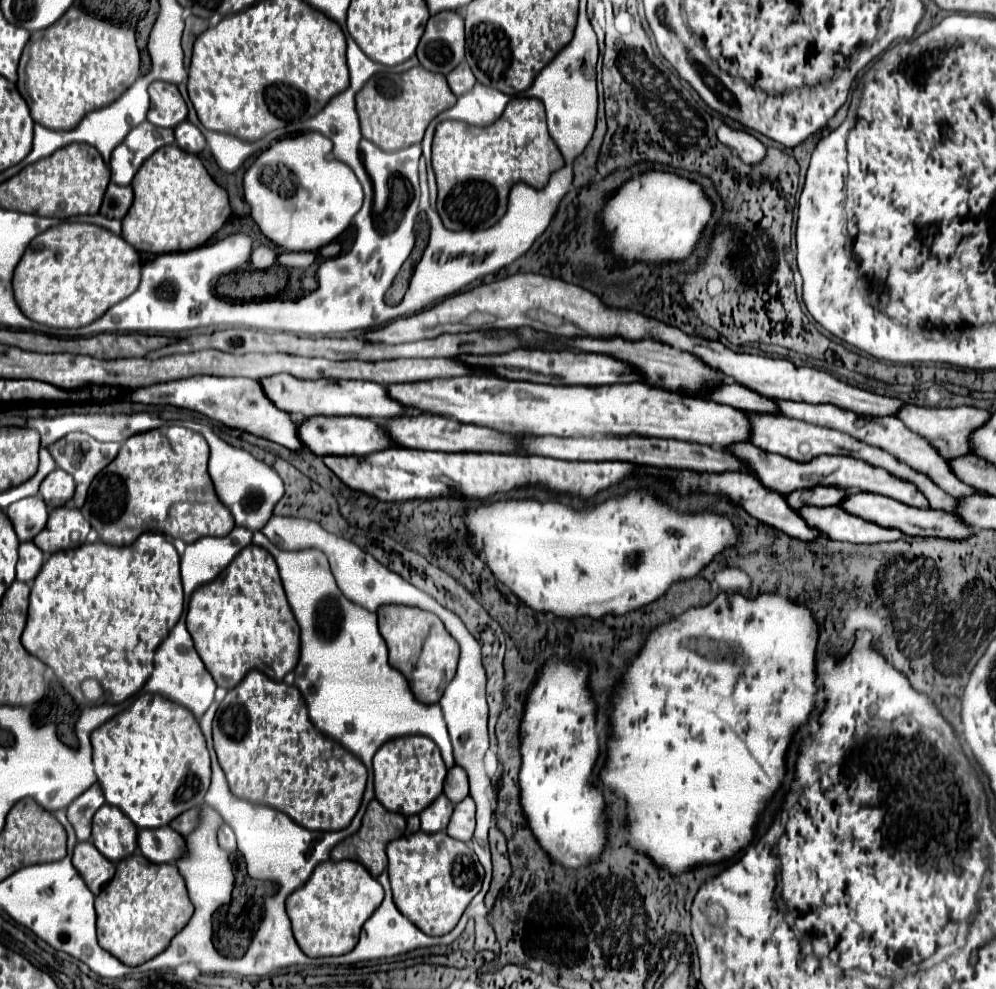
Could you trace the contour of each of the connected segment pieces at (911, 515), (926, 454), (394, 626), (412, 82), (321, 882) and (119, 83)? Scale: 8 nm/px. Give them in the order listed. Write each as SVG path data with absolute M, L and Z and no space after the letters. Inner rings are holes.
M847 494L843 498L843 502L839 502L843 506L843 510L847 510L849 514L855 514L863 520L875 522L879 526L885 528L897 528L903 534L909 536L937 536L937 538L951 538L951 540L963 540L971 534L971 528L965 526L953 512L943 512L943 510L921 510L921 508L913 508L913 506L905 506L893 498L881 496L881 494Z
M775 400L775 404L779 406L779 412L783 416L789 418L797 418L797 420L805 420L809 424L817 424L817 426L825 426L825 428L833 428L845 434L851 434L853 438L859 438L861 442L867 442L869 446L879 446L881 450L887 450L889 454L893 454L895 458L899 458L899 462L911 466L913 470L919 470L919 474L927 474L941 490L945 490L947 494L959 498L959 496L969 496L975 494L977 490L959 482L955 478L955 474L951 472L949 464L945 458L941 458L935 448L923 440L921 436L913 434L899 418L895 416L863 416L863 414L855 414L853 410L839 410L839 406L831 406L831 404L823 404L823 406L811 406L805 402L791 402L791 400Z
M387 604L377 610L379 632L389 646L389 662L403 676L407 676L409 686L419 702L435 704L445 692L445 686L453 680L459 660L459 644L443 622L427 610L419 610L415 606L395 606Z
M415 66L403 74L377 74L367 80L363 90L355 96L357 114L361 122L363 138L377 144L381 150L399 150L423 140L429 122L443 110L451 108L457 98L449 90L443 74L427 72Z
M329 860L319 864L309 882L287 898L287 916L291 918L297 944L307 956L341 956L355 948L361 926L377 910L381 900L383 888L363 864L355 860Z
M75 6L55 26L31 34L21 62L27 74L31 116L53 130L75 128L87 112L115 102L137 80L141 66L131 26L99 20Z

